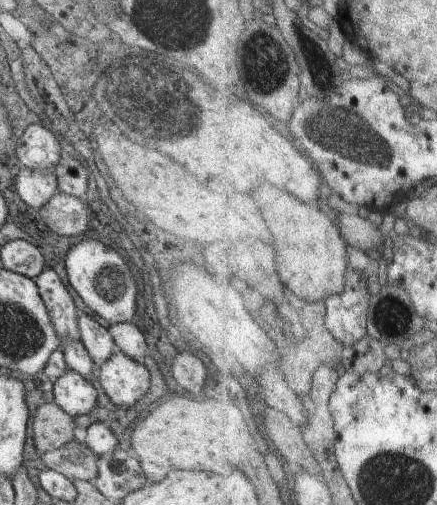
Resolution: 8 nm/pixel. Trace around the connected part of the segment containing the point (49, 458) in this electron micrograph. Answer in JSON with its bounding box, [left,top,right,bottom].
[40,440,99,482]

